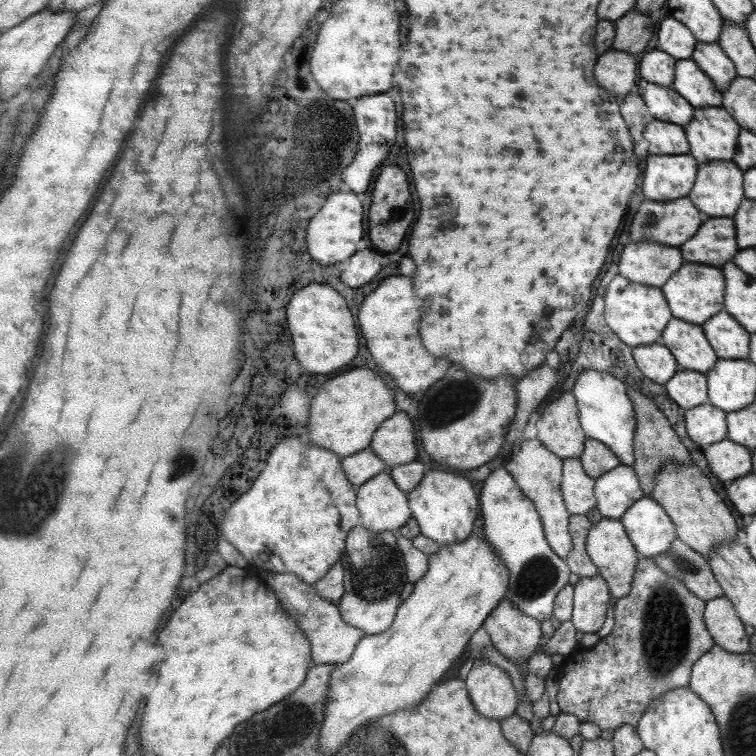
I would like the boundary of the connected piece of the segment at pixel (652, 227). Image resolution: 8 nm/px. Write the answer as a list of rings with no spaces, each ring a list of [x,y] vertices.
[[[678,198],[672,201],[656,202],[644,200],[630,224],[630,242],[664,242],[668,246],[680,247],[686,240],[698,232],[702,226],[702,213],[688,198]]]

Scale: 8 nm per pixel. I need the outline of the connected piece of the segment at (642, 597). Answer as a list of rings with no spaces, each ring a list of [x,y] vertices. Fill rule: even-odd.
[[[640,556],[631,592],[614,600],[615,625],[592,649],[577,647],[575,653],[565,657],[558,668],[557,701],[562,713],[573,714],[583,722],[592,722],[601,730],[612,732],[621,725],[631,725],[638,731],[639,720],[650,708],[651,702],[676,688],[691,684],[695,662],[715,645],[707,629],[704,599],[698,598],[678,578],[668,576],[651,558]]]

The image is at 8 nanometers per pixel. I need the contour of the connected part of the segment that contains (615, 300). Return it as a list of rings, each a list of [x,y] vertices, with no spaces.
[[[618,275],[607,286],[604,295],[606,324],[624,344],[634,349],[662,341],[664,329],[670,324],[673,316],[667,297],[660,287],[644,286],[643,283],[632,282]]]

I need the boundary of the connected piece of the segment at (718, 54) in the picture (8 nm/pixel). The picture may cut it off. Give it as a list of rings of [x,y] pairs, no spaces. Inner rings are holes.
[[[698,42],[691,59],[712,78],[720,92],[726,92],[738,76],[735,63],[718,43]]]

